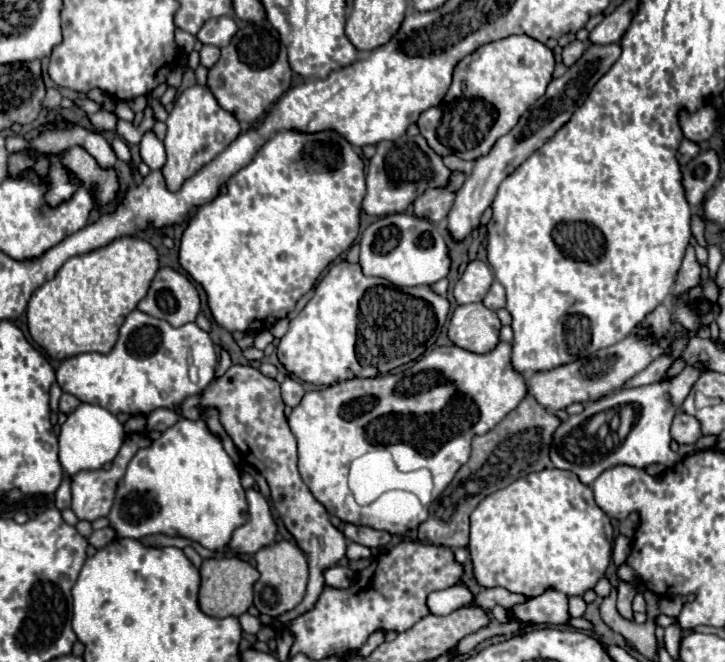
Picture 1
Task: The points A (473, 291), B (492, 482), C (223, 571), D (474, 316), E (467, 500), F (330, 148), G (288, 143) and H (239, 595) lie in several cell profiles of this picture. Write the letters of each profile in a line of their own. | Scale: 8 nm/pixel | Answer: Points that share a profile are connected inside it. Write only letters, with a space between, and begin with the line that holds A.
A
B E
C H
D
F G

